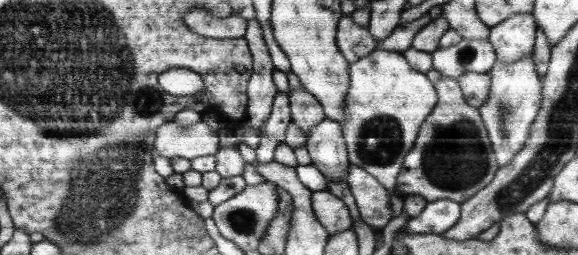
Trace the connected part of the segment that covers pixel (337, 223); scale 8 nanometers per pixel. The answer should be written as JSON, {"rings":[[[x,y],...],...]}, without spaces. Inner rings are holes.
{"rings":[[[327,190],[314,192],[313,201],[314,213],[318,221],[329,230],[330,235],[353,226],[354,221],[348,207]]]}

